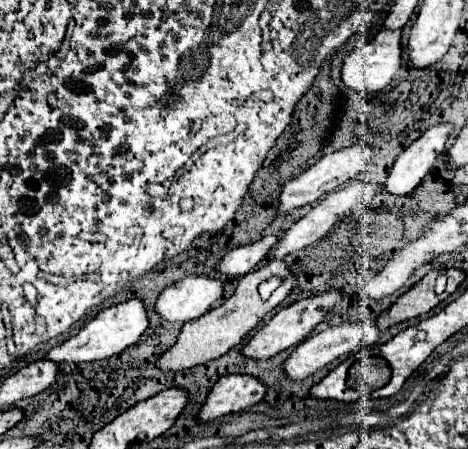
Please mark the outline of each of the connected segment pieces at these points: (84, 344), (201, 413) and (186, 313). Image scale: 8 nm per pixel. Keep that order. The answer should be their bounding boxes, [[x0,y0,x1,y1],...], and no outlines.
[[44,300,148,364],[194,374,266,424],[154,276,224,322]]

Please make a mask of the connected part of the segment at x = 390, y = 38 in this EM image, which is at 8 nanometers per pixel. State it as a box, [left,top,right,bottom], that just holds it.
[342,30,402,94]

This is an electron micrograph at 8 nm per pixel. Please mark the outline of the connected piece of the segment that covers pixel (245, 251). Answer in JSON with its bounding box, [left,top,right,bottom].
[214,236,276,276]

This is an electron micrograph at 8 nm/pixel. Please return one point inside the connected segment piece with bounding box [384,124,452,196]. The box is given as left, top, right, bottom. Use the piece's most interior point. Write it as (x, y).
(414, 163)

